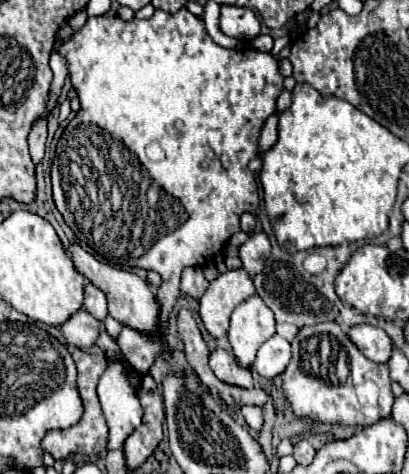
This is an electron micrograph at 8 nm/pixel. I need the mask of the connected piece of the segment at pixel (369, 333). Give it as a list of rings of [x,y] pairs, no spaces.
[[[361,324],[349,330],[349,338],[359,346],[359,350],[373,362],[387,364],[393,352],[393,340],[389,334],[377,326]]]

